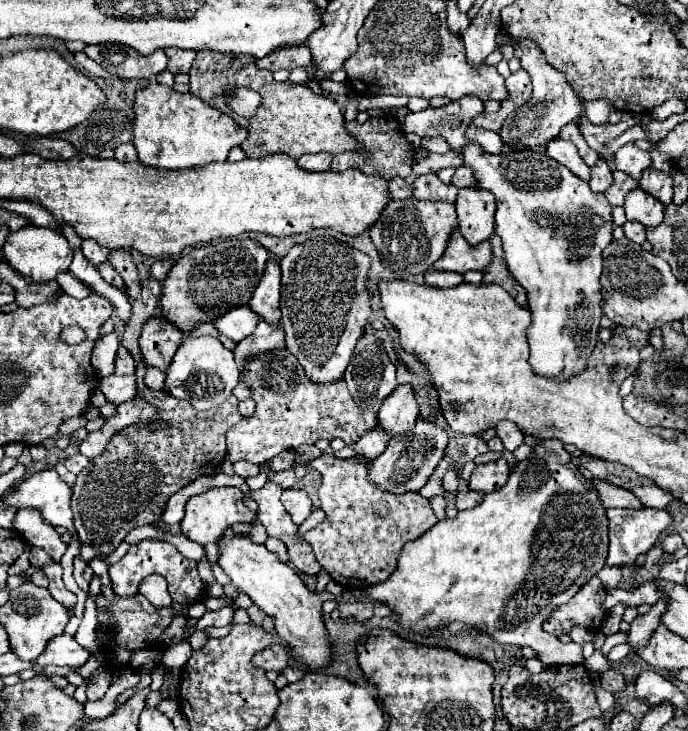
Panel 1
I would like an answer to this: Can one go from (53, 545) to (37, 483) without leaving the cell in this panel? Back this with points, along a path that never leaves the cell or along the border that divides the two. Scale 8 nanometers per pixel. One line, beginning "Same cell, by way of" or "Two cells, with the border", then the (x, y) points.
Two cells, with the border (16, 512), (26, 508), (33, 508), (40, 512), (41, 519), (44, 519), (45, 523), (55, 527)

